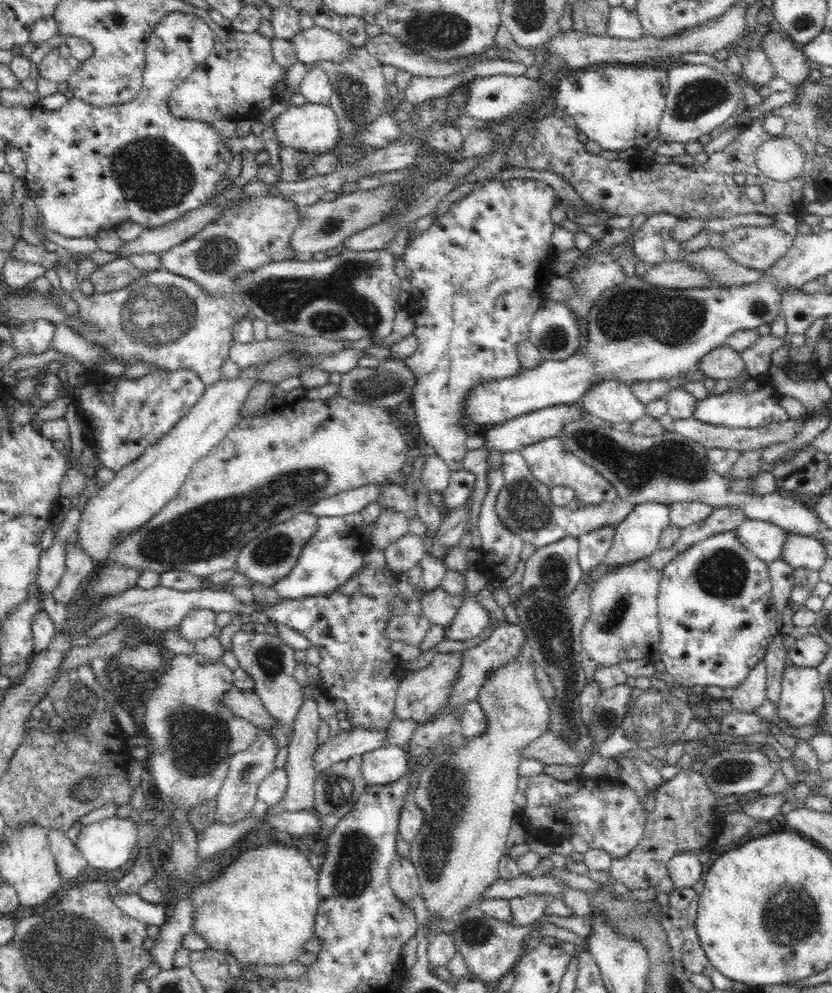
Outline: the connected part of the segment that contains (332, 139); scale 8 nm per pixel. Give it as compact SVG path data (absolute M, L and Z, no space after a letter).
M329 103L290 104L273 121L280 146L290 145L319 154L331 150L339 140L338 119Z

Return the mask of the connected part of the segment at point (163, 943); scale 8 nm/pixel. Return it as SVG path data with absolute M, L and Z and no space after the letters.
M181 899L175 902L172 916L159 927L158 938L154 939L154 947L150 948L152 963L158 965L160 970L168 970L173 967L173 961L177 950L180 948L182 938L194 931L194 902L190 899Z

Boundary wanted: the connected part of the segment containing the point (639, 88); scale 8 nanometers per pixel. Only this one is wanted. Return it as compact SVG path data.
M608 64L607 68L602 68L602 70L588 70L587 72L581 72L578 69L574 76L566 75L566 78L560 80L560 85L556 88L556 108L559 114L569 120L578 132L583 133L588 138L588 141L597 142L602 149L618 153L620 150L626 150L627 148L632 148L632 146L640 146L638 147L639 150L639 148L646 148L646 144L658 135L659 127L661 126L660 118L662 118L662 114L666 110L666 88L668 84L667 70L658 70L655 67L648 67L646 64Z

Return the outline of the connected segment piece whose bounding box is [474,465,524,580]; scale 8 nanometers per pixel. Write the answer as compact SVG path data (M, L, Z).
M488 465L487 469L487 488L477 520L477 528L482 537L482 546L474 553L477 561L476 570L483 572L487 580L506 580L515 571L524 544L518 536L503 526L494 511L494 503L497 501L498 493L504 487L503 468L493 469L492 466Z

